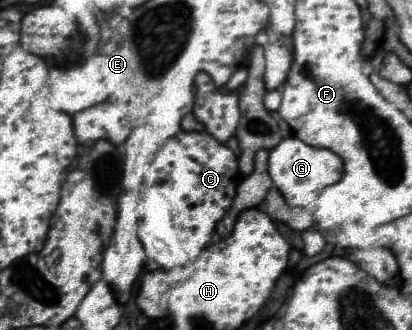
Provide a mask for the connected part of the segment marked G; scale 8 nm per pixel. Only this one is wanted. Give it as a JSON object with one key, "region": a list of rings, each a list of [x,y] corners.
{"region":[[[291,136],[281,140],[281,144],[269,152],[268,173],[289,206],[309,206],[327,186],[341,180],[343,160],[331,150],[311,148],[299,138]]]}

